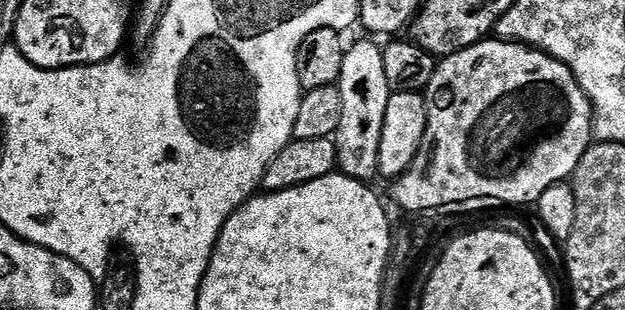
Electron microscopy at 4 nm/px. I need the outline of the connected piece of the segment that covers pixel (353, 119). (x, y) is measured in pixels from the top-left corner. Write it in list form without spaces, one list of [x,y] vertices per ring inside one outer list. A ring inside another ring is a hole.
[[[359,40],[355,45],[352,46],[351,44],[350,47],[346,49],[343,69],[341,70],[337,85],[342,98],[342,112],[339,115],[339,129],[335,136],[339,158],[337,166],[344,175],[353,177],[355,180],[369,182],[371,181],[370,179],[374,175],[377,176],[379,172],[381,140],[378,136],[384,133],[383,127],[385,126],[387,103],[390,102],[393,91],[392,85],[387,81],[386,66],[384,64],[384,49],[380,47],[380,45],[375,45],[371,40]],[[345,132],[357,133],[350,138]]]

